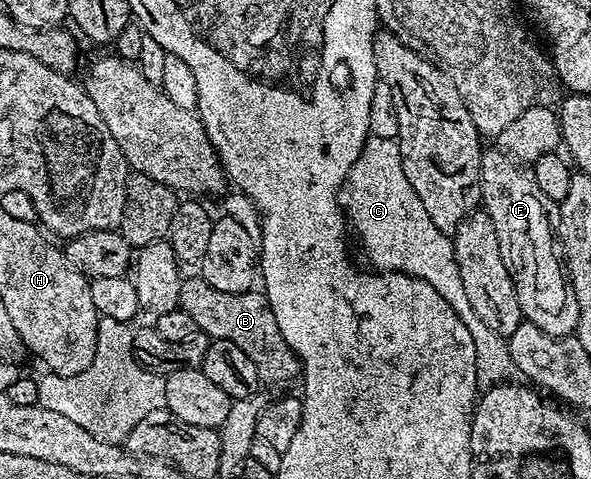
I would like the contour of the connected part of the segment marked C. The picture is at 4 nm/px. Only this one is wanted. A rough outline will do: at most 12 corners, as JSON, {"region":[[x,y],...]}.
{"region":[[369,136],[346,218],[380,272],[426,280],[474,336],[476,381],[517,373],[505,335],[466,296],[456,247]]}

